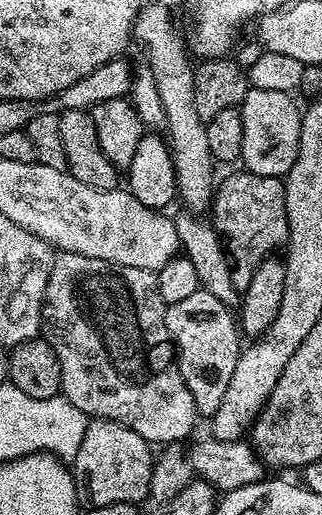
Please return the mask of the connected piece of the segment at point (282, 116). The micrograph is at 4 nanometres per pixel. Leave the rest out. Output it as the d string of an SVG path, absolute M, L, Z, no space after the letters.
M249 87L243 104L240 105L242 114L242 150L240 160L247 171L263 176L288 175L290 166L298 158L300 145L301 109L296 109L293 97L287 92L278 90L262 90Z

